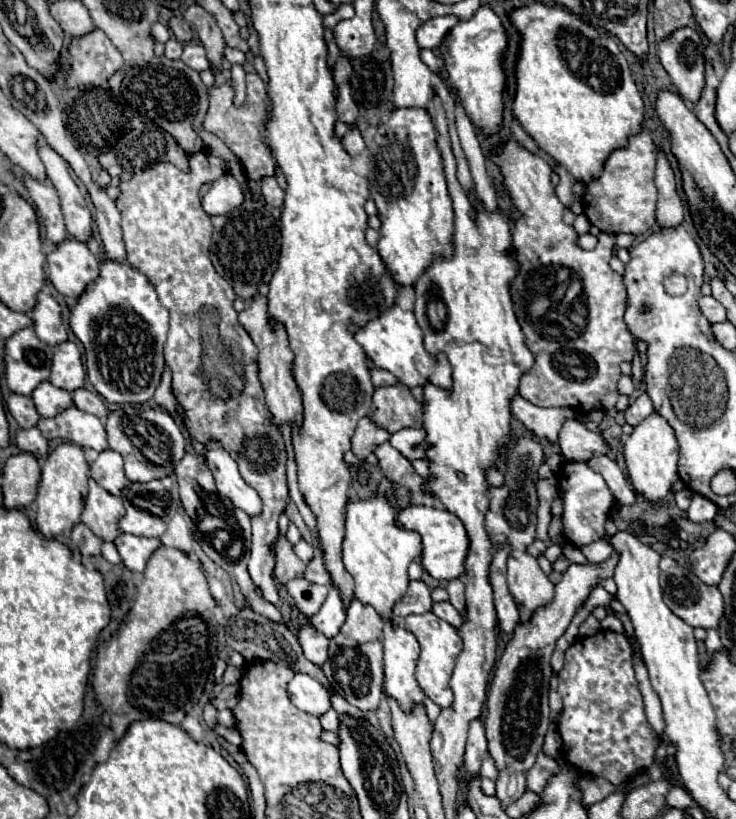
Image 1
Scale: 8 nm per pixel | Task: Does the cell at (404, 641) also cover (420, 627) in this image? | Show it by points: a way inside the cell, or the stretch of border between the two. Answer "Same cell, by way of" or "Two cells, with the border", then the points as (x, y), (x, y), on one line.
Two cells, with the border (402, 622), (416, 636), (416, 640), (418, 640), (421, 648), (420, 657), (416, 664), (416, 682), (422, 688), (422, 692), (441, 709)

